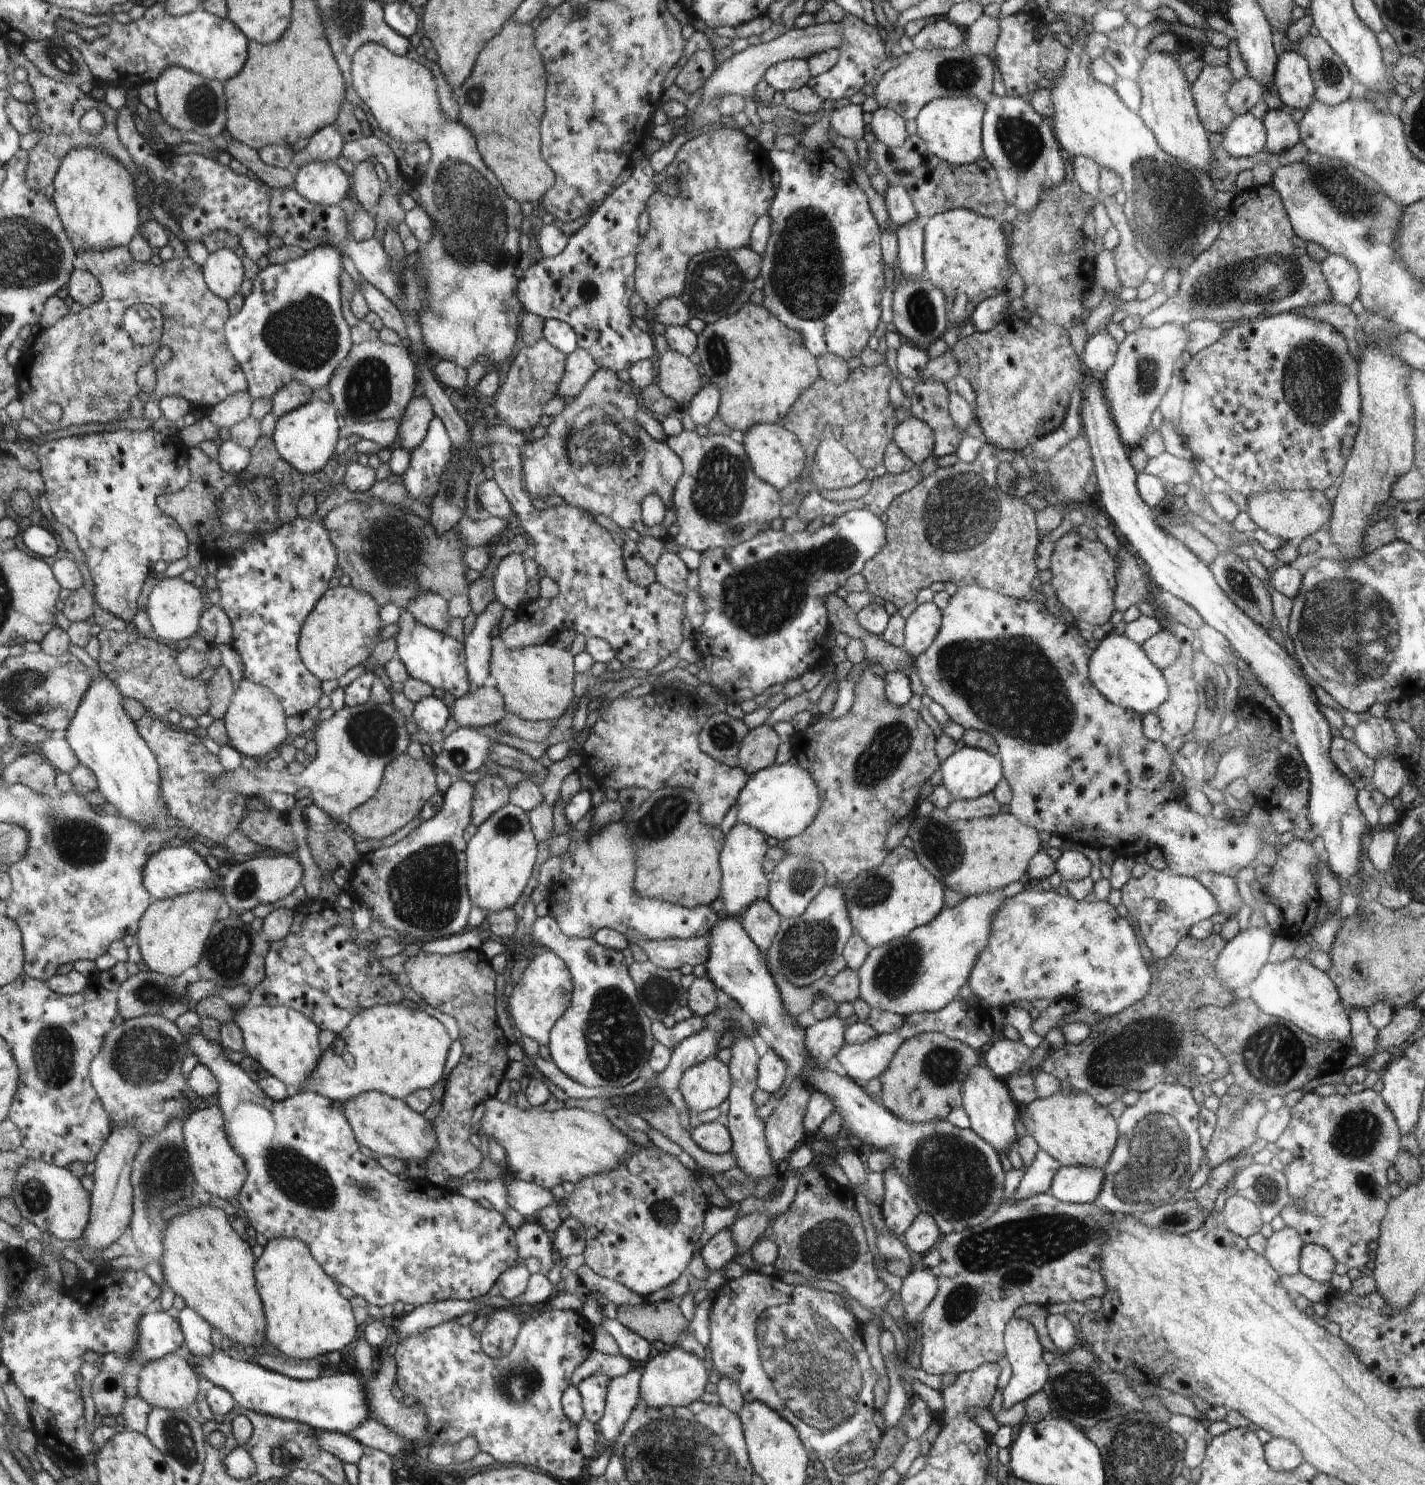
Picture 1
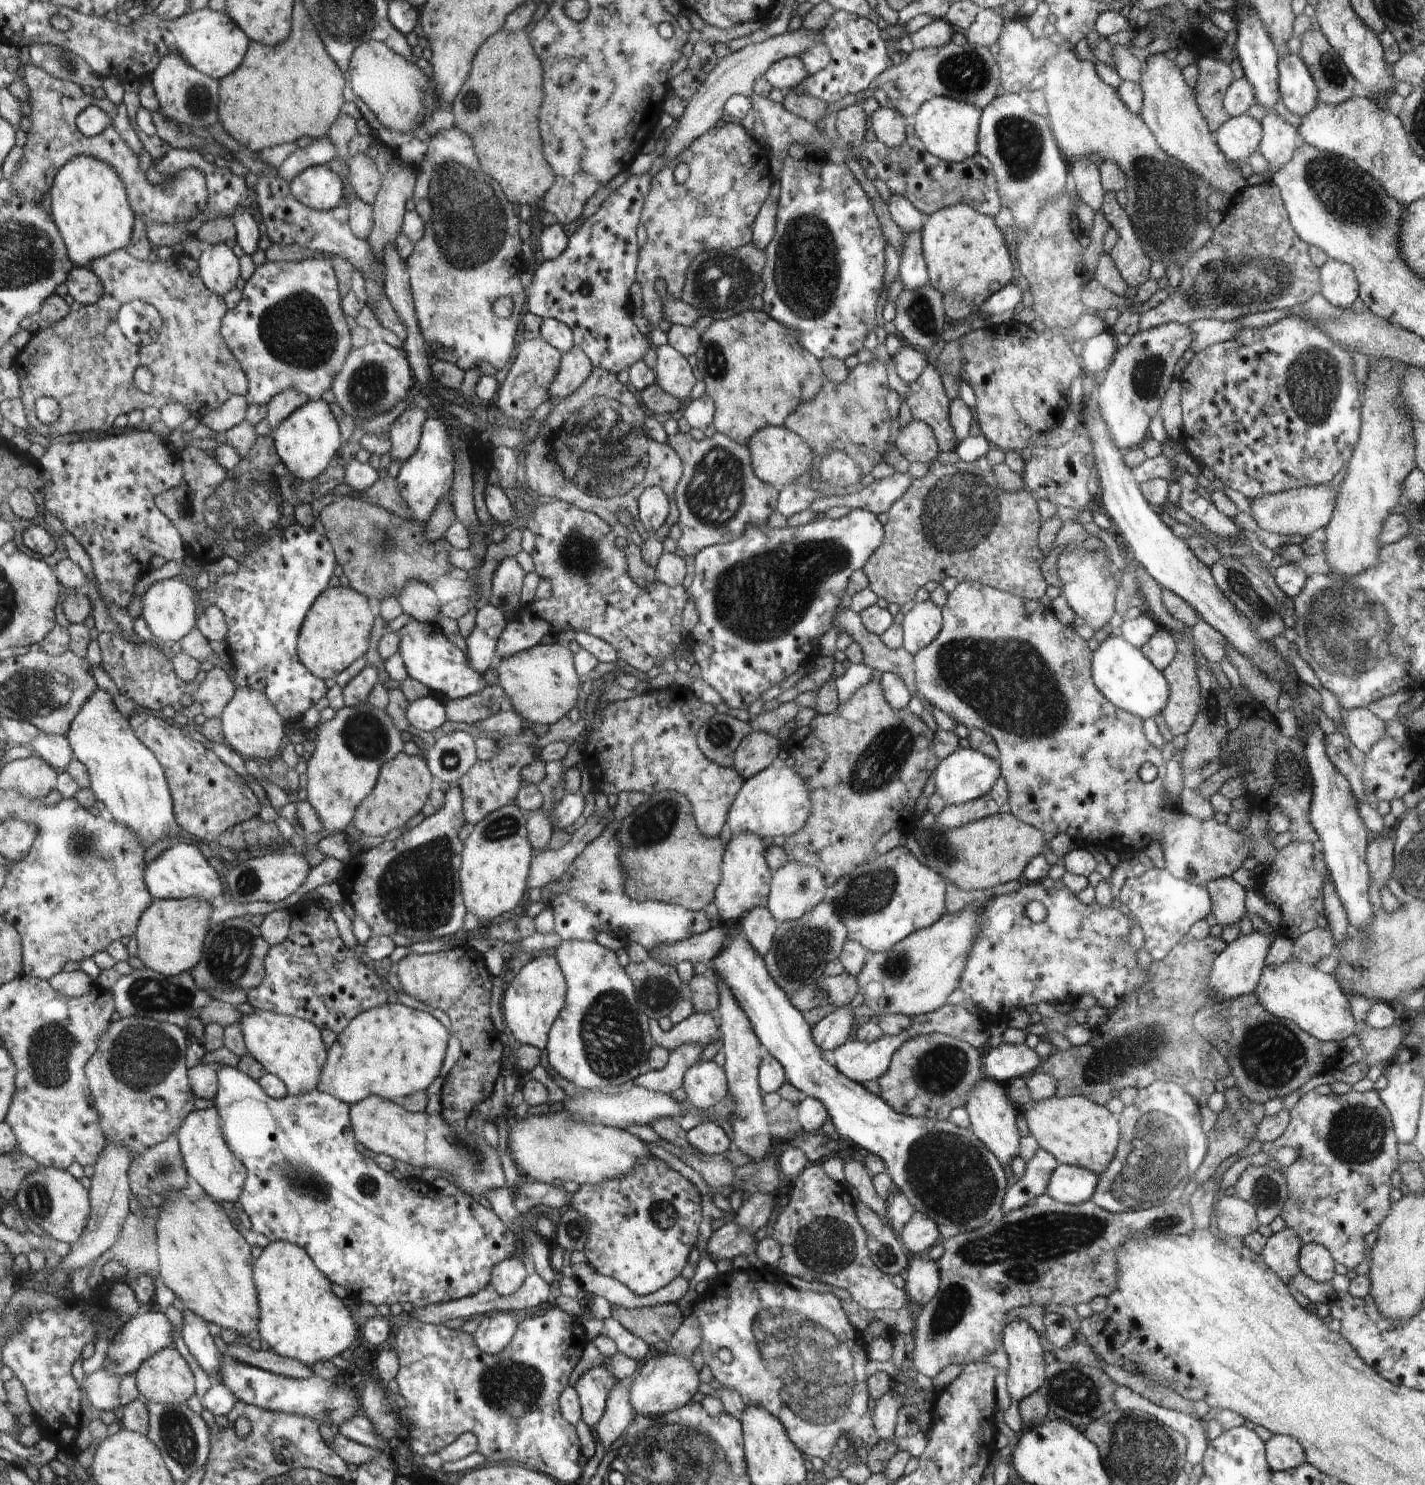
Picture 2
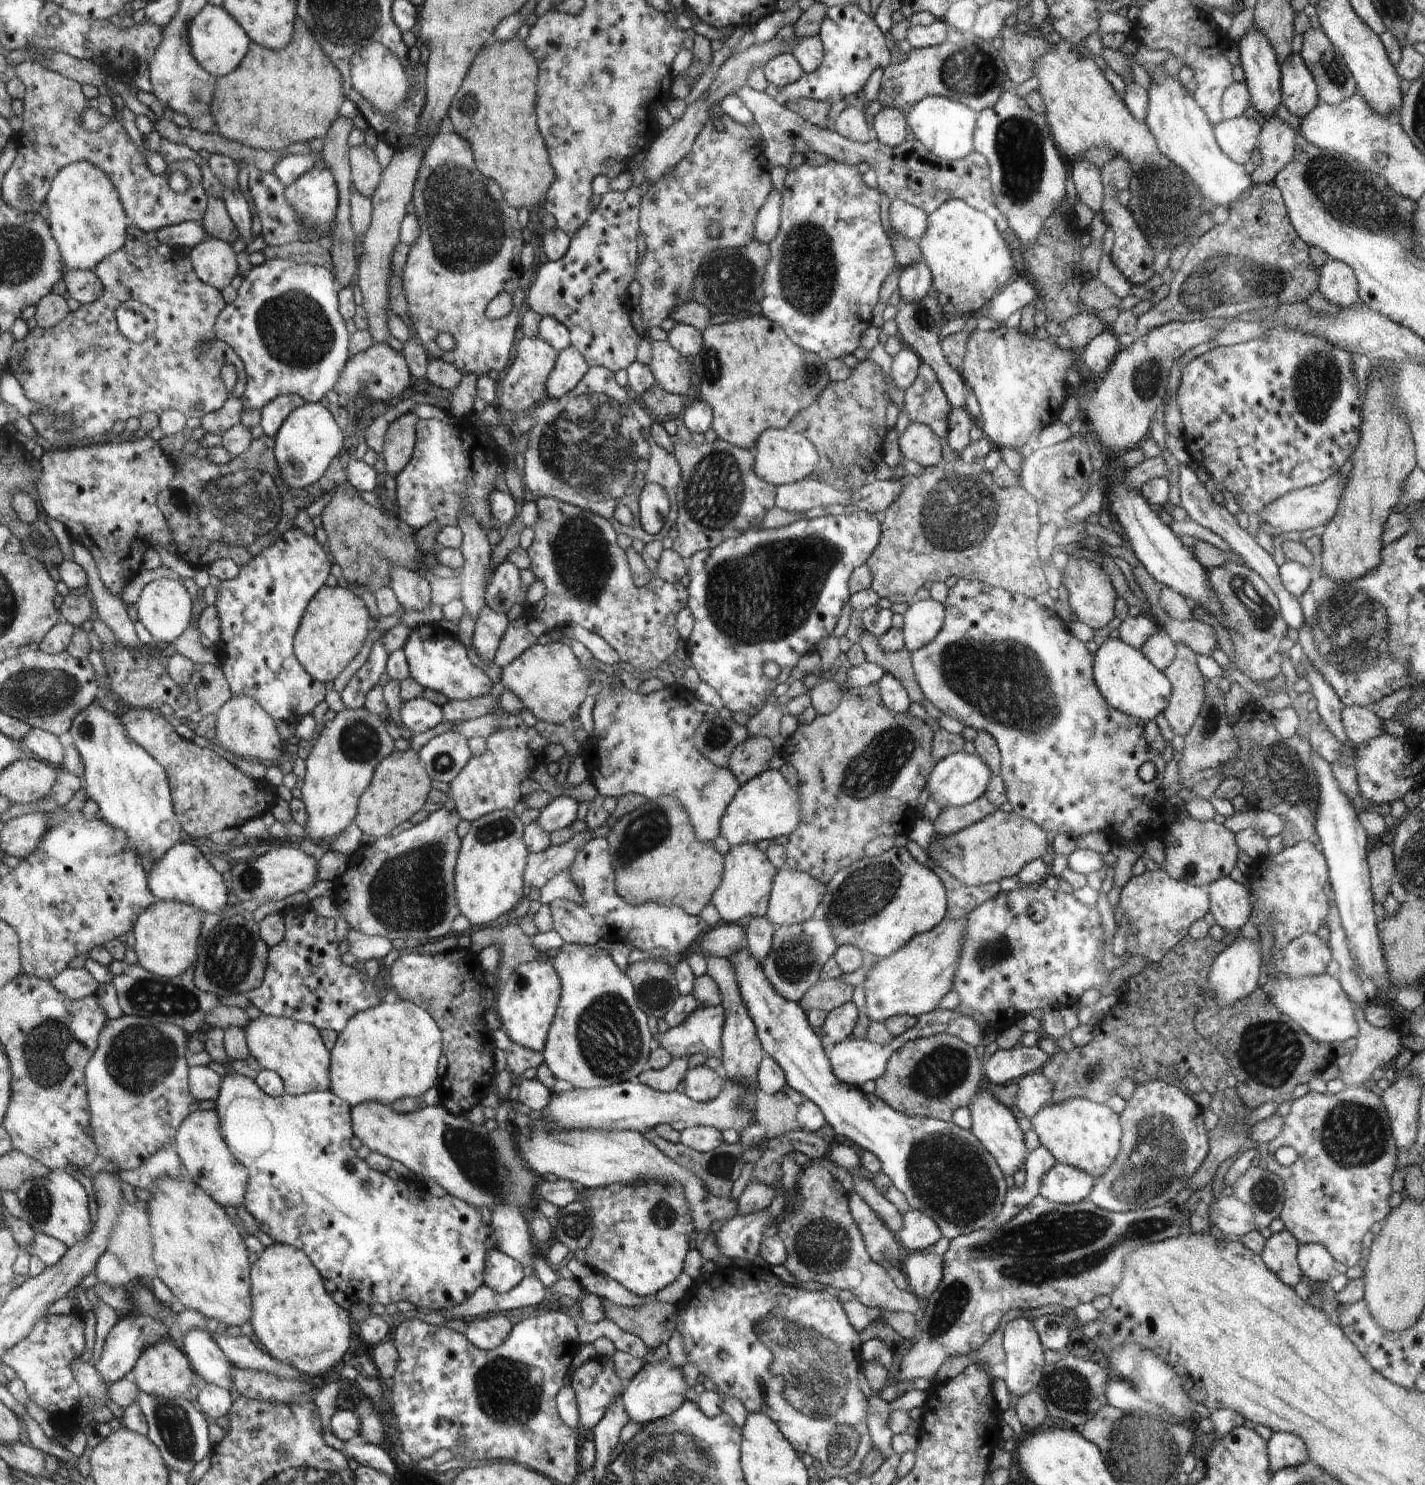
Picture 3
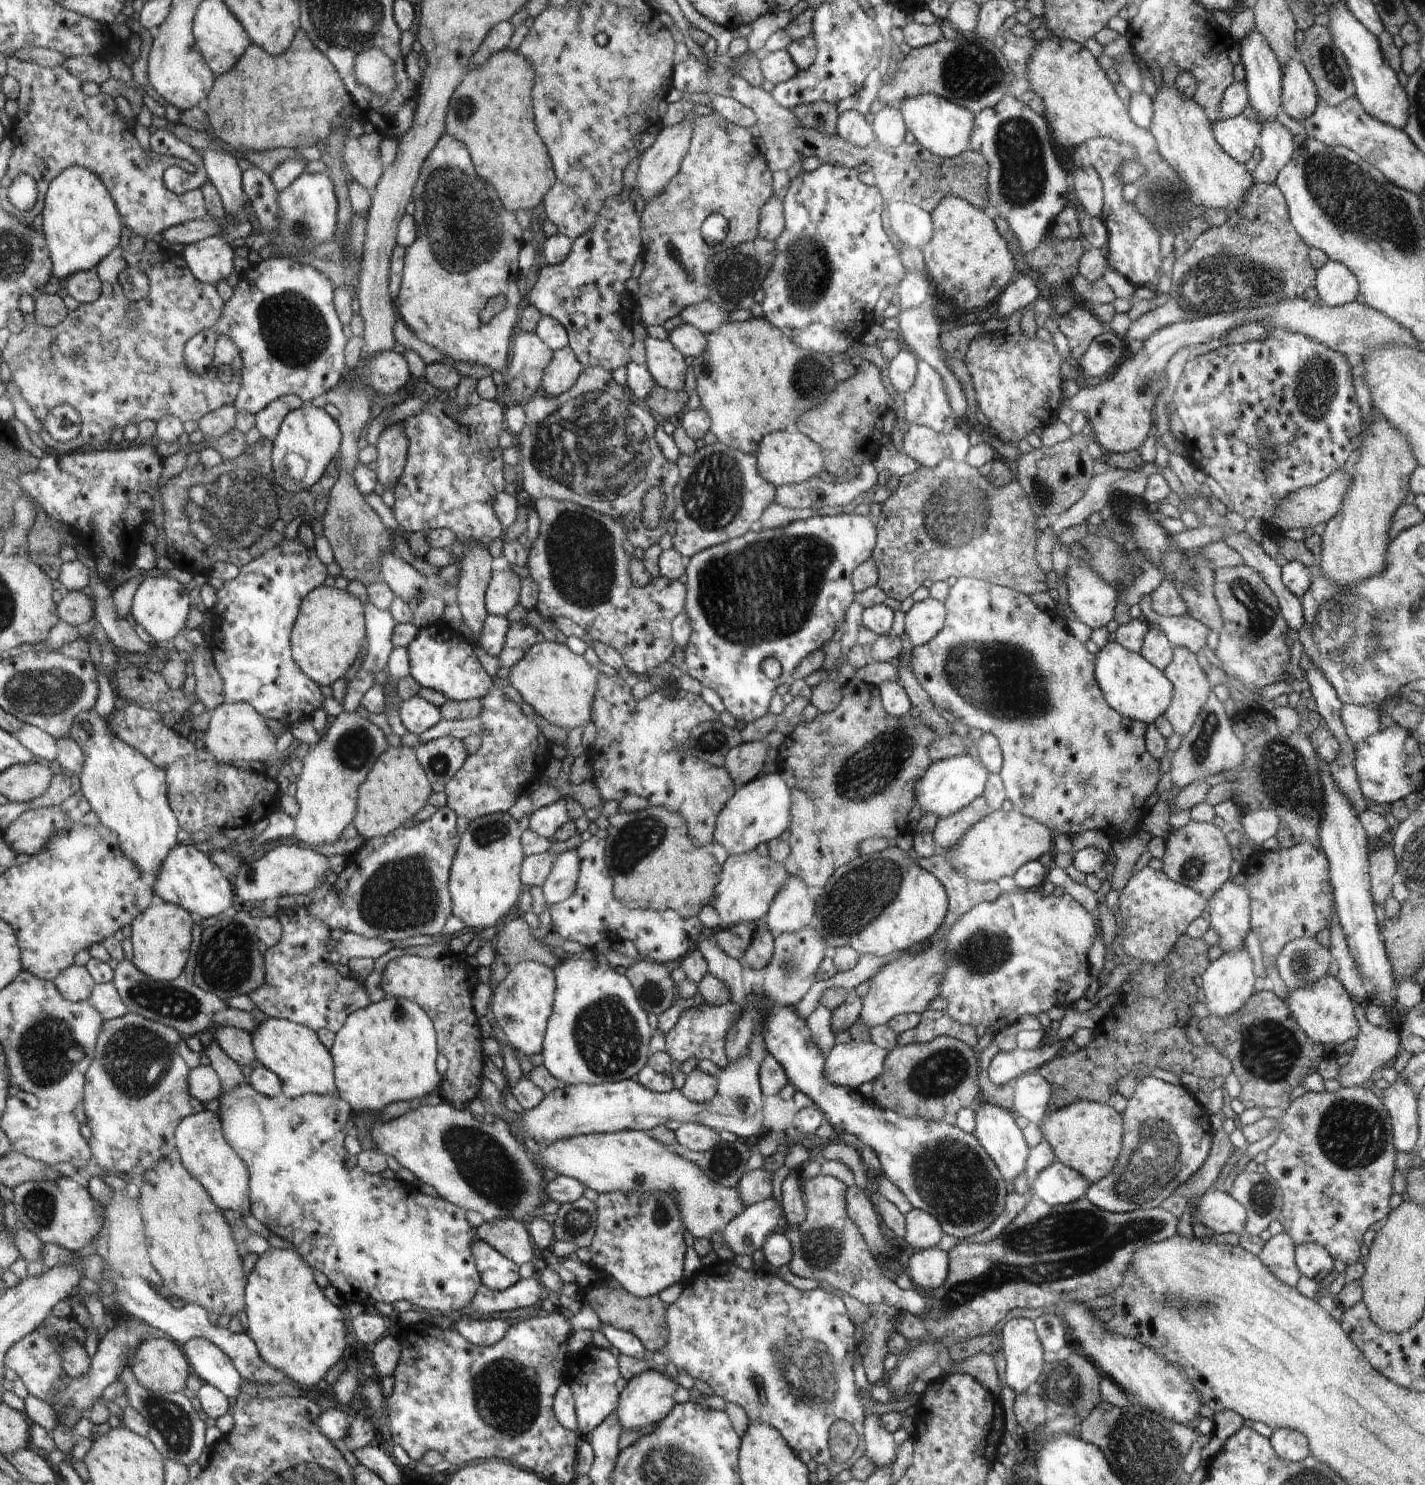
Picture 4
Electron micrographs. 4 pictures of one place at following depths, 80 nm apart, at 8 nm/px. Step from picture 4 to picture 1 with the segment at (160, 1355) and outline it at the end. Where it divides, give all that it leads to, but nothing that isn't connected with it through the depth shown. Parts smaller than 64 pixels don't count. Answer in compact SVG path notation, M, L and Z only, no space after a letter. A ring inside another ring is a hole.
M178 1353L150 1361L140 1374L140 1395L154 1407L188 1410L200 1392L194 1371Z

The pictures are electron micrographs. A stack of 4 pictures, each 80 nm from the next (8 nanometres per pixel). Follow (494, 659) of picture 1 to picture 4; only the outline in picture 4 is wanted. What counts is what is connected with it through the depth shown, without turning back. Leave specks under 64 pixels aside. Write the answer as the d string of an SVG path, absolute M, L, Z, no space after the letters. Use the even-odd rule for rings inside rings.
M545 641L529 648L524 656L509 668L506 682L520 692L523 701L530 704L540 718L545 718L555 726L572 729L576 726L584 727L590 720L590 702L594 702L600 674L598 668L590 666L584 656L572 654L566 643Z

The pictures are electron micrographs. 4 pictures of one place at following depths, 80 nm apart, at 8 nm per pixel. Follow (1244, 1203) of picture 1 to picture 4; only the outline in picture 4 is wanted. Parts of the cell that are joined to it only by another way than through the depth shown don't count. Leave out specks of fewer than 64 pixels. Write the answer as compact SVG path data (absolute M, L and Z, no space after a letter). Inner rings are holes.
M1211 1188L1199 1198L1192 1220L1200 1219L1205 1226L1217 1233L1245 1230L1247 1212L1237 1200L1224 1192L1223 1188Z

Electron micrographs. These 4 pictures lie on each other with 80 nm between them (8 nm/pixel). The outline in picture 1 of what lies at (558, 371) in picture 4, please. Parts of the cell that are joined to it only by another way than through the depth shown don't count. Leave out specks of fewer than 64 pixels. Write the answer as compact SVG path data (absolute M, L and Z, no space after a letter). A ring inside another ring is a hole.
M580 347L567 354L565 374L559 386L562 398L578 397L591 378L598 372L599 367L596 358Z

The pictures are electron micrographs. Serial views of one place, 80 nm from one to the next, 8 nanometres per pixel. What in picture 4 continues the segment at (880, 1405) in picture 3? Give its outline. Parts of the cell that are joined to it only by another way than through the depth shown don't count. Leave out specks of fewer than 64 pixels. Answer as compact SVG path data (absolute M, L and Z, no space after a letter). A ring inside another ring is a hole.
M867 1412L867 1420L864 1425L864 1446L867 1448L868 1458L876 1467L890 1465L896 1460L897 1446L894 1443L892 1433L882 1426L881 1415L877 1412Z

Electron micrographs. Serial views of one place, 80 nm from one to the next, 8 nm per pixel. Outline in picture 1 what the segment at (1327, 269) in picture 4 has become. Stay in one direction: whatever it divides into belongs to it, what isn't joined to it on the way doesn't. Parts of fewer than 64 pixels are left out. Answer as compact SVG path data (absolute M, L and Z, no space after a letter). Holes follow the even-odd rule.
M1328 255L1321 264L1332 302L1351 305L1359 295L1359 274L1356 267L1340 255Z

